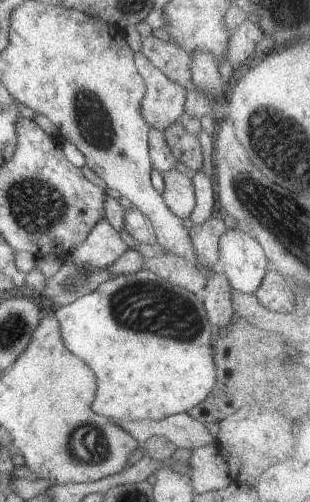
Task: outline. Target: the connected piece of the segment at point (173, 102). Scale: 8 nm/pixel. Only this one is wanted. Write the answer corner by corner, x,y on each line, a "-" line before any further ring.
140,49
135,50
134,65
146,83
146,92
141,104
146,122
161,131
170,124
179,122
185,110
187,90
180,83
170,80

